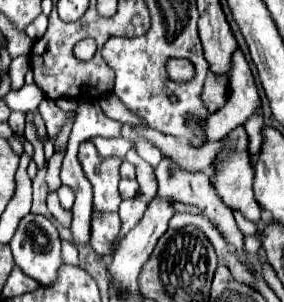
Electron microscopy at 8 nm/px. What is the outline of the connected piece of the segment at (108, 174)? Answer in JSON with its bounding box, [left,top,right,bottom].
[78,142,122,212]

